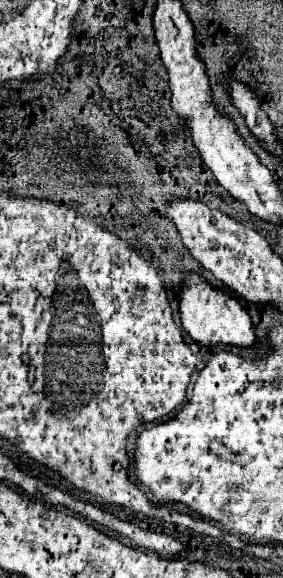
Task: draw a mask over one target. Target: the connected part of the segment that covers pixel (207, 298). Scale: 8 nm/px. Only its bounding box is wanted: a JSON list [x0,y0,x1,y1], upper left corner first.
[180,272,256,346]

